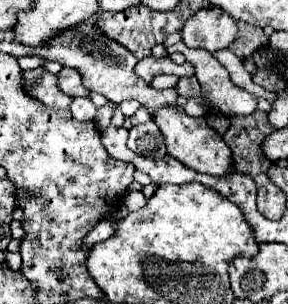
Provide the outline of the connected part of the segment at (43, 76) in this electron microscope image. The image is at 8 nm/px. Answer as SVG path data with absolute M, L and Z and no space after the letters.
M35 68L35 70L27 70L23 72L23 86L27 86L27 94L31 94L33 98L39 98L39 102L43 102L49 108L61 110L61 108L69 108L71 104L71 96L63 94L57 88L57 76L47 72L45 68Z

